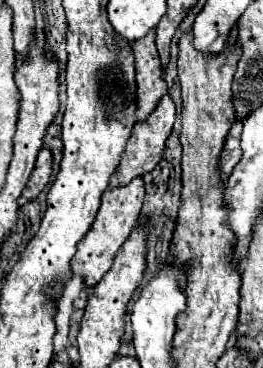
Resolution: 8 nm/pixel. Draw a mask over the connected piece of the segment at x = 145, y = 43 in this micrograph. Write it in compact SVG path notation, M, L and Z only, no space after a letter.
M148 32L144 38L132 42L132 50L136 56L138 120L146 120L146 116L156 108L160 96L164 96L168 90L154 38L156 32Z

